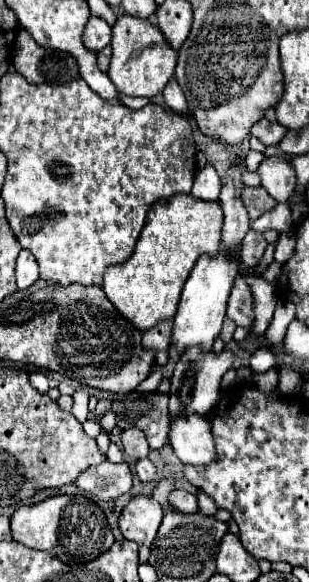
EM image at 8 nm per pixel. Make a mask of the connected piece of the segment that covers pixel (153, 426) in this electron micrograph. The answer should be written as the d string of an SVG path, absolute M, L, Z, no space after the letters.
M129 392L113 408L117 416L117 426L121 430L129 426L141 428L153 450L167 444L169 438L167 394Z

